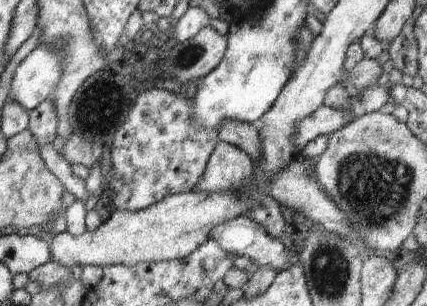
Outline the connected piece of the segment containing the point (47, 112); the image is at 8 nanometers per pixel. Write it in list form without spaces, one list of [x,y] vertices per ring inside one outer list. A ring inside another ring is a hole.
[[[51,98],[42,101],[38,107],[29,110],[29,127],[39,145],[50,143],[57,136],[59,117]]]

